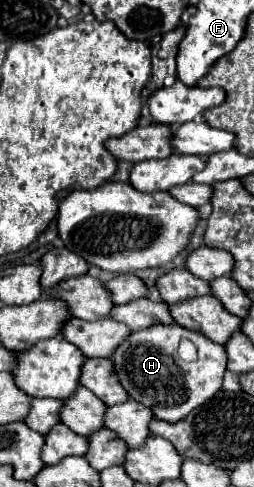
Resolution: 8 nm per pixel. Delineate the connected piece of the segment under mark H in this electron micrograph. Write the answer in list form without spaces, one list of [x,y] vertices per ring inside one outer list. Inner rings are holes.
[[[174,323],[174,325],[154,325],[152,329],[134,331],[132,337],[128,337],[128,343],[116,349],[112,361],[116,365],[116,373],[124,389],[128,389],[128,395],[132,399],[150,407],[156,419],[176,423],[184,419],[192,409],[212,399],[222,389],[222,381],[228,365],[228,353],[224,345],[218,345],[208,337],[200,333],[192,333]],[[184,337],[198,347],[198,361],[194,363],[186,363],[178,357],[178,343]]]

